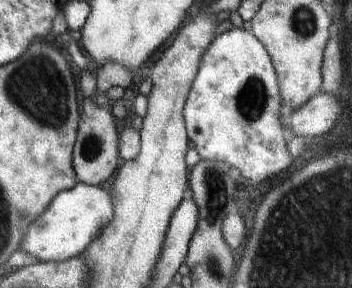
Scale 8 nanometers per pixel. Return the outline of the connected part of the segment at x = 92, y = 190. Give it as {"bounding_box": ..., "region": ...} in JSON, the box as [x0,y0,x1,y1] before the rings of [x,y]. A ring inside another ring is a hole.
{"bounding_box":[21,182,115,263],"region":[[[81,182],[75,189],[60,193],[51,207],[32,224],[21,250],[43,263],[71,261],[87,253],[115,216],[114,199],[110,192],[101,186]]]}

